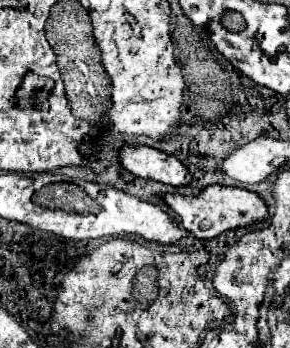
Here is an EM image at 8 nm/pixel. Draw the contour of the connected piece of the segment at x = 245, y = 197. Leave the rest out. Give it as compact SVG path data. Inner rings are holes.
M211 184L207 188L203 188L199 194L193 196L185 196L185 194L161 194L159 196L171 210L175 210L181 218L181 224L187 232L191 232L197 238L215 238L225 230L231 228L239 228L239 226L247 226L253 224L257 220L267 218L267 206L265 202L243 188L235 188L235 186L221 186L221 184Z

